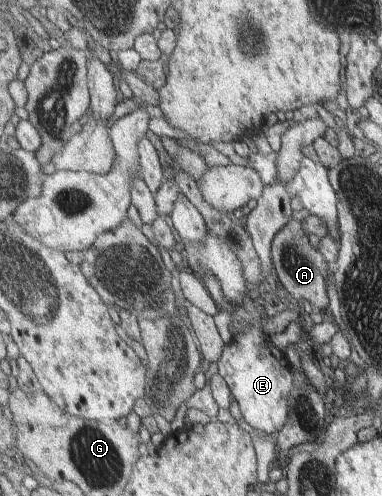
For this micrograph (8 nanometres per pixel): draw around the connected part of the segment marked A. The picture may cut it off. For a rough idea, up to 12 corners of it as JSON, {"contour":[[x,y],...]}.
{"contour":[[299,219],[275,236],[272,258],[294,298],[329,310],[335,272]]}

